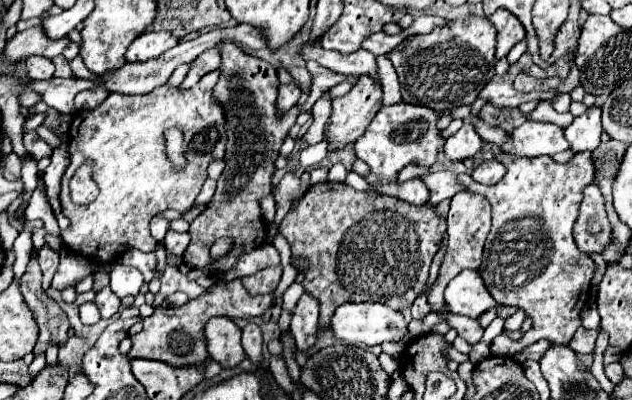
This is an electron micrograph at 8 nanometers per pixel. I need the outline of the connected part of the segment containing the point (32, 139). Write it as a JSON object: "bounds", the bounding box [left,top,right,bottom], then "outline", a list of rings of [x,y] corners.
{"bounds":[23,131,51,161],"outline":[[[27,131],[25,133],[25,137],[23,137],[23,145],[25,145],[25,149],[39,161],[39,159],[43,159],[43,157],[49,157],[51,155],[51,147],[37,135],[37,131]]]}

